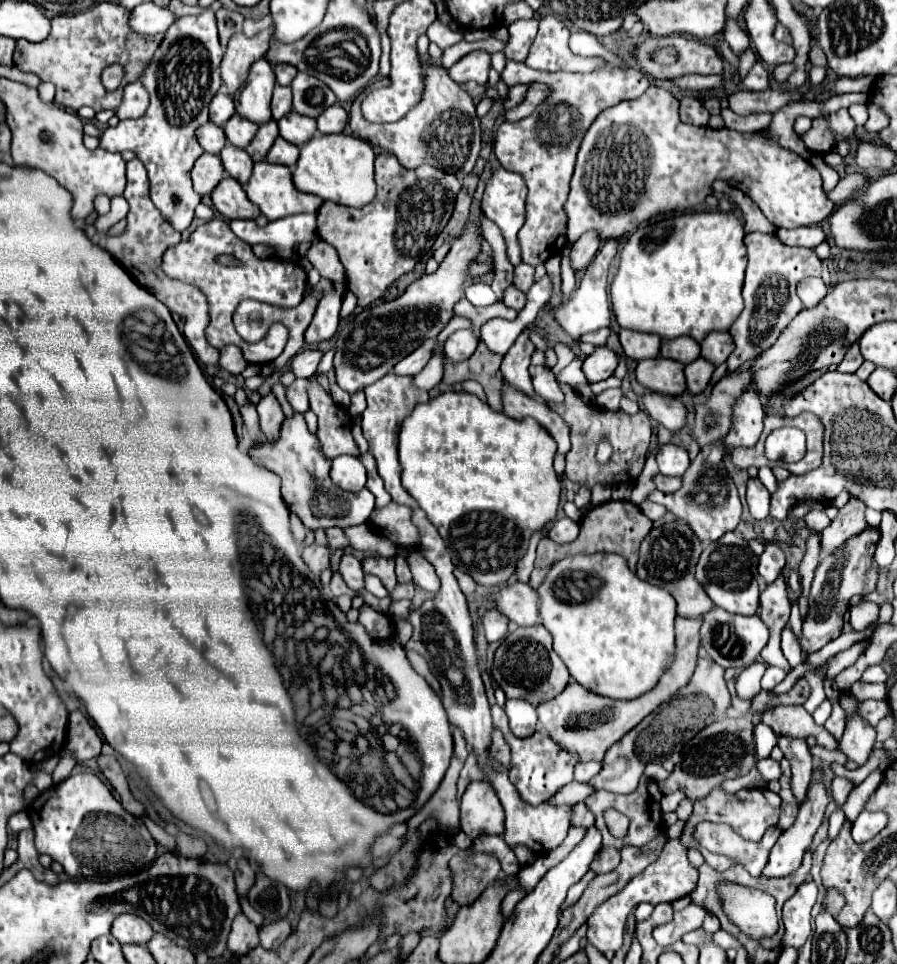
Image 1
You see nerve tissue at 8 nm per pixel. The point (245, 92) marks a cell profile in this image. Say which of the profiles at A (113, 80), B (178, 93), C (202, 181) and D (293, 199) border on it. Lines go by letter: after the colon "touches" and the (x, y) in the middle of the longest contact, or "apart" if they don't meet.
A: apart
B: apart
C: apart
D: apart

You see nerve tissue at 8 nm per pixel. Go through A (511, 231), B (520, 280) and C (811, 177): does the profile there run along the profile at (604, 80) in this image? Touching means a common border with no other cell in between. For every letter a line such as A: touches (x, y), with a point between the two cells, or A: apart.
A: touches (524, 204)
B: touches (528, 263)
C: touches (577, 153)

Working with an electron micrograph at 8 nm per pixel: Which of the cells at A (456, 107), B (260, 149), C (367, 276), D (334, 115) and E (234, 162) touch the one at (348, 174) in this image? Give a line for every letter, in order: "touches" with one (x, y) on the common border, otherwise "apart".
A: touches (364, 140)
B: apart
C: touches (370, 200)
D: touches (330, 133)
E: apart

